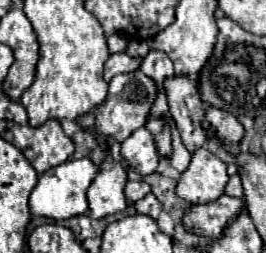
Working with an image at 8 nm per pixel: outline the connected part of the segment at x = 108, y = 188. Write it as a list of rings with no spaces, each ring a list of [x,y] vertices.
[[[112,148],[110,168],[104,166],[102,172],[96,174],[86,192],[90,204],[88,216],[98,220],[108,214],[122,212],[128,206],[124,196],[124,186],[126,186],[126,166],[122,164],[118,148]]]

